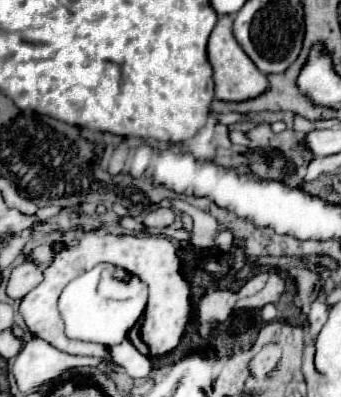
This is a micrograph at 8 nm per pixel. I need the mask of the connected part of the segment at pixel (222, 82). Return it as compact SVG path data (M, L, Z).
M219 16L207 44L207 56L213 66L213 78L215 78L215 98L225 102L243 102L249 98L255 98L267 90L267 76L257 70L257 66L243 54L243 48L235 42L233 36L233 16Z

